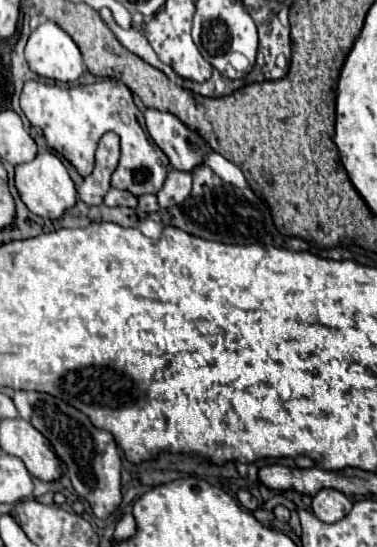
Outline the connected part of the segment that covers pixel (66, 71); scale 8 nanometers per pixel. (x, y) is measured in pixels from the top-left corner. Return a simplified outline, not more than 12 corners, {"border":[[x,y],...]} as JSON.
{"border":[[52,21],[32,31],[24,55],[44,79],[82,75],[80,49]]}

